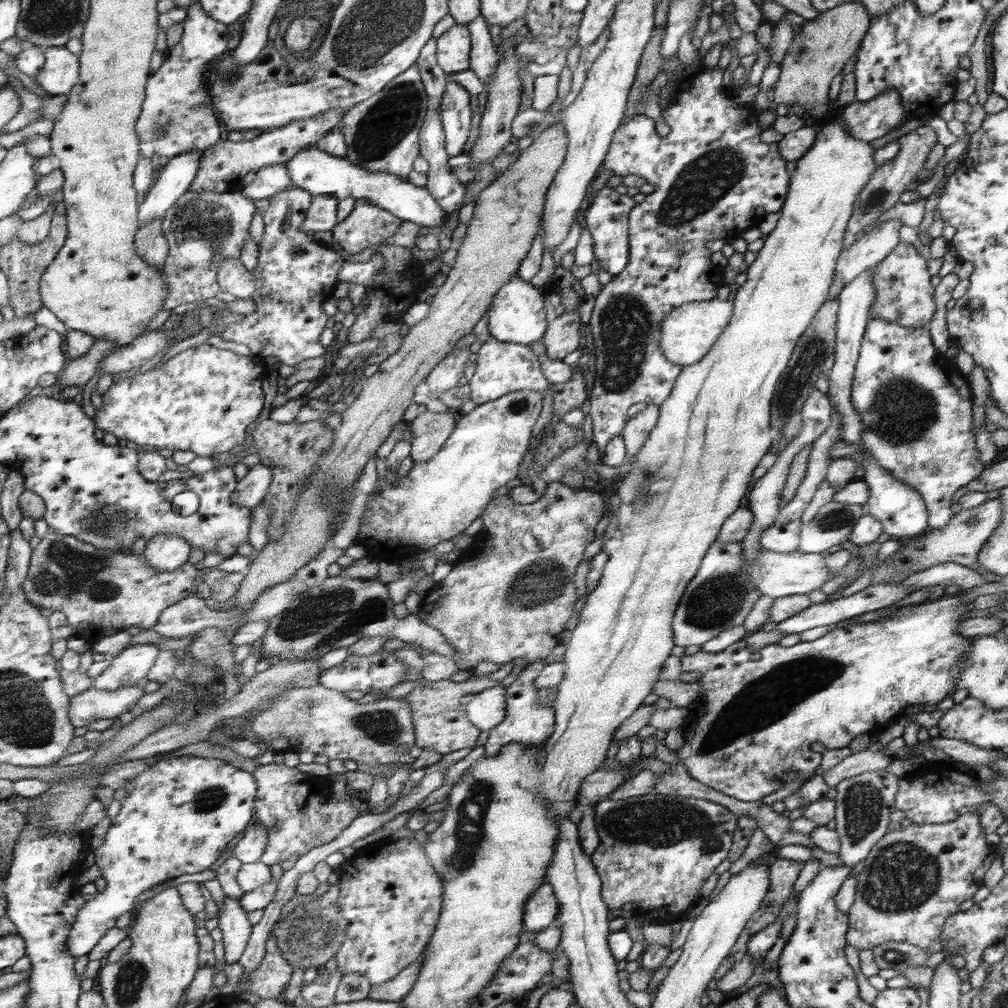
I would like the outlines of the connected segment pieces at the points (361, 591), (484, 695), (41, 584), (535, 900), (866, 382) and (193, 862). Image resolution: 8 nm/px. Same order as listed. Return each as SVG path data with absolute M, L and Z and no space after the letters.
M342 574L326 577L296 595L284 612L269 620L265 636L258 646L262 659L298 661L321 657L332 649L349 647L364 637L384 635L420 646L434 654L456 658L456 649L438 629L422 622L418 615L398 618L394 614L385 583Z
M497 685L477 692L474 699L468 704L467 710L470 721L480 731L490 732L506 715L505 688Z
M50 528L48 534L33 548L29 566L31 568L28 569L26 581L22 586L22 590L28 595L28 601L42 608L62 612L72 628L73 637L84 638L90 646L100 638L126 631L131 626L152 629L154 625L159 624L163 610L191 595L190 588L194 586L194 576L198 572L198 568L189 562L174 572L156 570L148 566L144 554L136 555L132 550L102 550L74 536L57 534L54 528Z
M546 881L538 885L536 892L528 897L524 909L523 924L528 931L546 929L559 916L560 904L555 896L554 887Z
M874 318L874 320L868 322L867 330L863 337L859 361L856 362L854 370L850 399L852 399L852 405L856 407L856 411L860 413L862 423L864 423L864 432L862 432L862 443L864 443L864 447L874 455L874 458L876 458L876 461L880 463L883 469L890 471L892 476L897 478L899 482L906 484L920 494L929 512L929 530L942 530L956 513L956 507L951 503L953 494L962 487L969 485L972 480L976 480L986 466L986 464L981 462L978 456L978 449L976 448L974 426L972 426L973 394L971 387L968 385L967 377L956 368L952 361L946 358L944 353L937 351L932 343L930 331L926 326L918 328L905 327L900 326L900 323L886 322L882 318Z
M172 756L162 758L151 768L134 778L134 789L121 802L116 818L104 836L104 842L95 852L95 864L100 868L106 881L104 891L96 892L94 898L80 907L76 922L72 925L68 937L68 952L74 958L86 956L99 944L100 938L116 926L116 920L122 914L131 911L142 892L148 888L163 884L182 874L198 874L208 870L228 842L236 838L252 823L255 817L255 799L259 787L255 775L219 759L200 758L198 756Z

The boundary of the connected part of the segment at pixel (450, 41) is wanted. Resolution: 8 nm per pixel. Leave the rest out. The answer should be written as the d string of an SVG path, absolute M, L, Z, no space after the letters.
M454 24L437 38L437 63L446 73L462 72L471 68L470 34L467 25Z

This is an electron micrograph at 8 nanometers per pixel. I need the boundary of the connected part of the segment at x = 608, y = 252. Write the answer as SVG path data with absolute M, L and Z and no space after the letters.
M606 185L598 191L593 201L584 214L583 227L590 231L594 239L594 255L600 268L613 276L619 276L629 266L630 215L638 204L628 194L619 194Z

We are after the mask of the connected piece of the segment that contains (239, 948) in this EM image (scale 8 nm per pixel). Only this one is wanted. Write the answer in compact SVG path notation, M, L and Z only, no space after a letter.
M228 896L224 897L224 904L219 909L218 916L218 928L223 934L226 965L239 963L253 924L250 923L246 910L240 907L239 899Z

